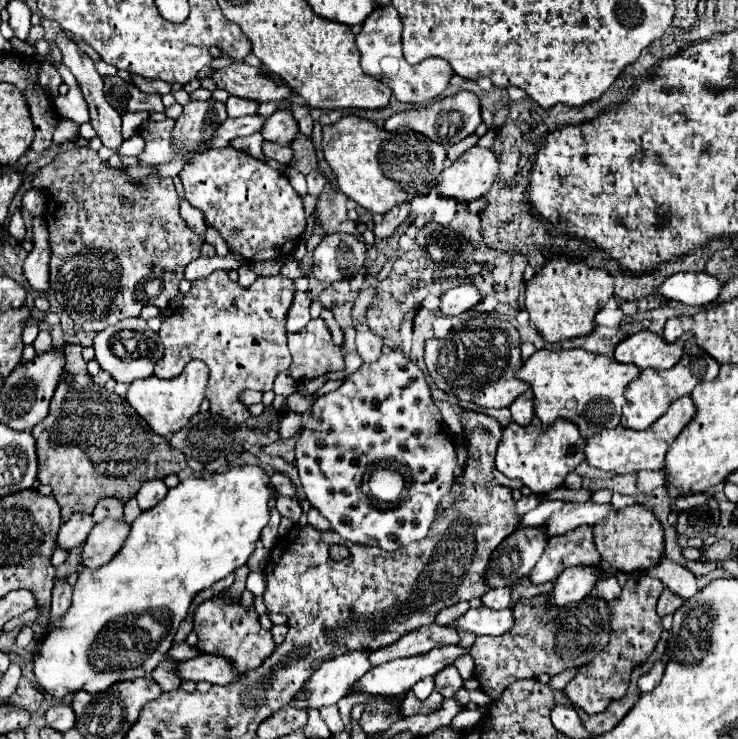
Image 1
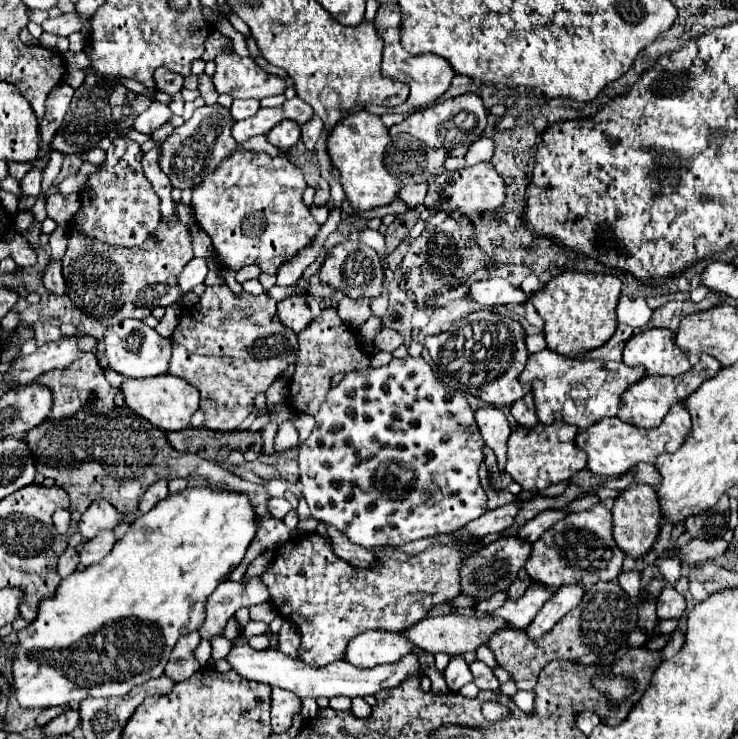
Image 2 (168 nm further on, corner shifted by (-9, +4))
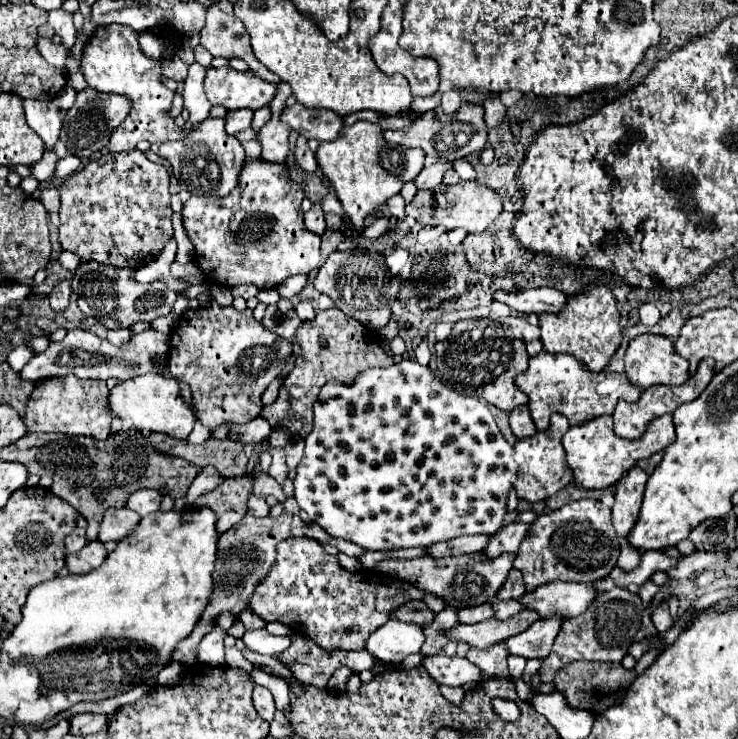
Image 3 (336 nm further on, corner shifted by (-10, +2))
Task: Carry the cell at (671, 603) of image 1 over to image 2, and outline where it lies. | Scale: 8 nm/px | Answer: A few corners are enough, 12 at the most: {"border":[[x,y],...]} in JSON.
{"border":[[670,584],[656,598],[658,618],[680,618],[686,600]]}

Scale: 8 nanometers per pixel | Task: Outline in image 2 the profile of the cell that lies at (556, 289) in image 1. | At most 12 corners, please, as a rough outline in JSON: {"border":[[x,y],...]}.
{"border":[[560,274],[532,296],[546,346],[578,354],[616,332],[622,282]]}

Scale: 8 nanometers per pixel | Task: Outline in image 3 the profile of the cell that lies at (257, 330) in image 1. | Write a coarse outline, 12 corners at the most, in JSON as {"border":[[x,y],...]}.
{"border":[[245,308],[187,310],[169,372],[207,428],[245,424],[291,342]]}

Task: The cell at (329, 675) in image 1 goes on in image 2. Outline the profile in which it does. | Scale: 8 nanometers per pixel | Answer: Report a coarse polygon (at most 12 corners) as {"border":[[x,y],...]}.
{"border":[[366,630],[346,648],[354,666],[398,662],[414,644],[404,632]]}

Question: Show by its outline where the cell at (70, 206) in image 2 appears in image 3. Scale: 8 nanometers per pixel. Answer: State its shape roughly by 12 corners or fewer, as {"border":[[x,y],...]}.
{"border":[[43,190],[41,202],[49,214],[59,212],[59,190]]}

